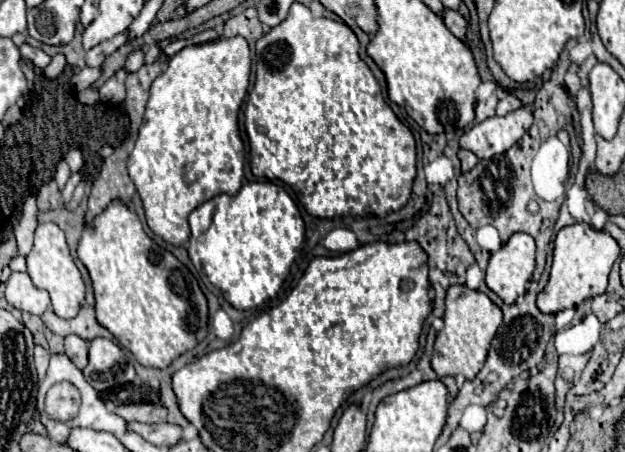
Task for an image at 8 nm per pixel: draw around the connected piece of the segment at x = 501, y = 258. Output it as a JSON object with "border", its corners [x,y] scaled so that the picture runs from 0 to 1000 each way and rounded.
{"border":[[[822,515],[794,560],[784,564],[778,591],[778,631],[806,670],[822,670],[838,648],[854,600],[854,529],[845,515]]]}

